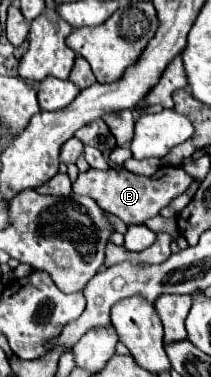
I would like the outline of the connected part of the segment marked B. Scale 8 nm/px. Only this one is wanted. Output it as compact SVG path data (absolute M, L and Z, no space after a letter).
M171 165L159 167L159 171L151 177L135 175L135 173L125 171L125 169L121 169L121 171L115 171L115 169L107 169L107 171L87 169L85 173L79 173L77 179L73 181L73 193L75 195L89 195L99 205L103 205L103 209L107 213L117 215L127 225L137 225L137 223L143 223L145 219L151 219L151 217L159 215L159 211L165 205L169 205L171 199L175 199L177 195L187 191L191 181L193 179L185 169L171 167Z

